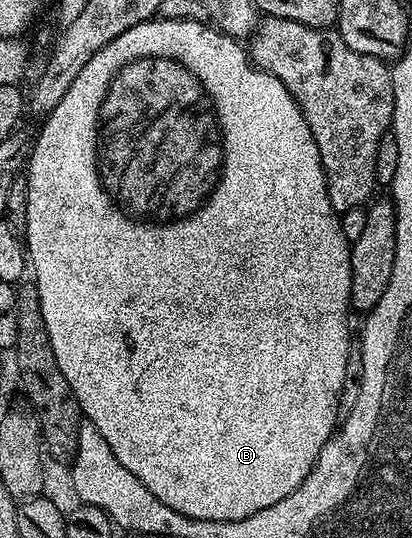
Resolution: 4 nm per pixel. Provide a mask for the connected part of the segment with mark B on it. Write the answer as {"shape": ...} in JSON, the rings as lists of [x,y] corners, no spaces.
{"shape":[[[155,16],[146,22],[134,25],[129,31],[122,32],[100,51],[90,57],[82,72],[74,79],[74,84],[66,91],[58,106],[43,119],[44,127],[40,135],[35,136],[31,143],[30,153],[26,158],[28,175],[28,207],[26,208],[26,224],[22,234],[26,239],[26,253],[30,263],[30,274],[38,288],[38,296],[44,303],[42,320],[46,320],[46,332],[50,332],[50,348],[54,348],[54,360],[58,360],[58,368],[62,368],[62,376],[66,376],[66,384],[70,384],[70,392],[80,405],[80,413],[90,425],[98,428],[98,436],[110,444],[110,452],[118,456],[118,464],[130,468],[150,492],[166,508],[174,508],[174,512],[182,512],[182,516],[190,516],[198,520],[214,520],[215,522],[233,522],[254,516],[254,512],[262,512],[262,508],[270,508],[270,504],[278,504],[278,500],[286,500],[294,488],[306,480],[308,473],[314,468],[322,448],[331,440],[338,429],[338,400],[342,392],[342,380],[346,380],[346,360],[348,359],[348,314],[350,315],[350,284],[352,269],[350,243],[340,227],[340,215],[330,204],[330,196],[326,188],[326,176],[322,168],[322,160],[318,156],[318,144],[314,144],[314,136],[310,132],[310,124],[306,124],[306,116],[300,105],[290,96],[290,92],[270,72],[254,65],[249,51],[244,50],[237,39],[223,34],[208,22],[195,22],[185,18],[162,18]]]}

